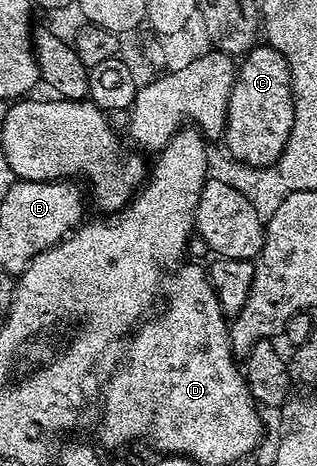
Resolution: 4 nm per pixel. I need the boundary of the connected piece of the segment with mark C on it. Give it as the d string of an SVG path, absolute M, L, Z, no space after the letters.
M255 45L237 68L238 76L226 114L225 150L237 162L273 167L284 153L294 120L294 94L290 91L288 61L284 61L284 57L272 46Z

